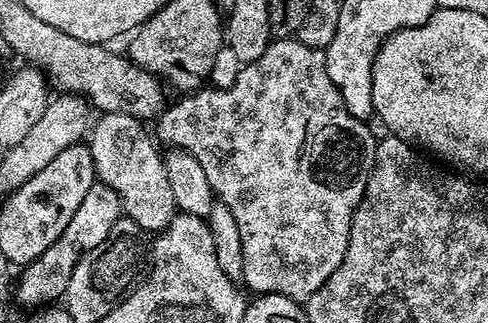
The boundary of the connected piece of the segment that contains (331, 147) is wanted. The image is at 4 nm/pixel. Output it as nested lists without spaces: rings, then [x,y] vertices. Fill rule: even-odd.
[[[295,39],[273,40],[272,44],[266,47],[266,51],[258,55],[258,59],[247,62],[241,68],[232,87],[225,89],[204,87],[191,95],[181,96],[179,99],[181,101],[177,105],[169,104],[164,112],[155,118],[155,136],[160,141],[164,140],[165,146],[184,149],[187,153],[192,153],[194,159],[202,163],[202,171],[206,171],[206,179],[210,179],[210,187],[215,200],[225,204],[234,215],[234,220],[238,223],[239,238],[242,239],[243,283],[248,284],[253,289],[251,292],[256,295],[277,293],[293,299],[306,299],[311,293],[318,291],[318,287],[322,287],[322,283],[326,283],[326,279],[334,275],[334,271],[346,255],[350,223],[366,191],[366,183],[374,167],[377,143],[377,139],[368,129],[367,121],[360,121],[354,115],[350,115],[350,111],[346,111],[346,103],[342,103],[342,95],[338,95],[338,87],[334,87],[334,82],[330,79],[330,71],[326,71],[324,50],[306,47],[306,43]]]

